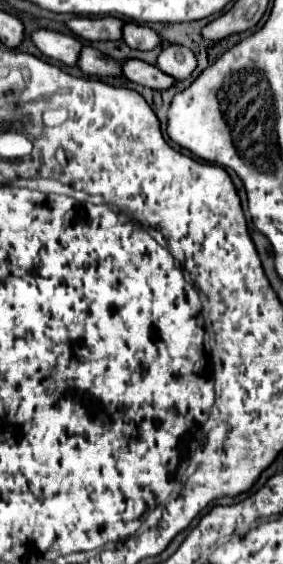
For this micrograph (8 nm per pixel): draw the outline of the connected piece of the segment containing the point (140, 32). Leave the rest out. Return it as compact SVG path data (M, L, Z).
M126 23L124 25L124 43L132 49L140 49L140 51L150 51L154 47L158 47L162 43L160 35L146 27L146 25L138 25L138 23Z

